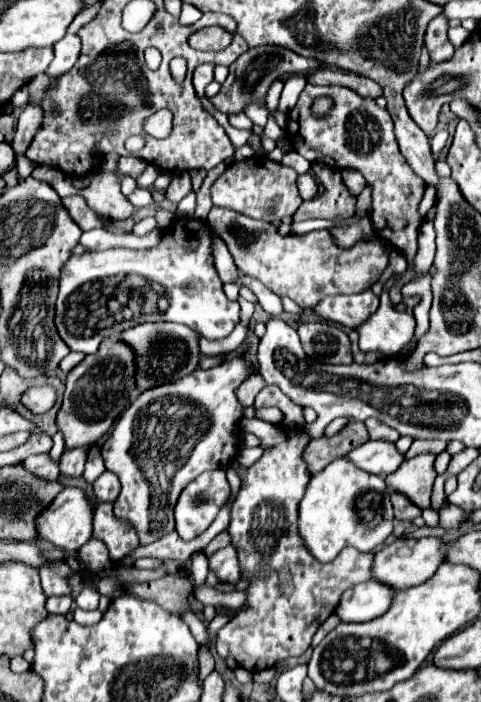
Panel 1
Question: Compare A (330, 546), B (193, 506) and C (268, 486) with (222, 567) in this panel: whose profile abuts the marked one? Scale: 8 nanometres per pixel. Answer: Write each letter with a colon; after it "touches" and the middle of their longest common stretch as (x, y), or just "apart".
A: apart
B: apart
C: touches (238, 559)

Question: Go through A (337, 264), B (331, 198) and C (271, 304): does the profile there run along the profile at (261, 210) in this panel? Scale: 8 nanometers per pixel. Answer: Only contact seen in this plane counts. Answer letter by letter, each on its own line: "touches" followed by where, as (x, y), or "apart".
A: touches (245, 214)
B: touches (298, 207)
C: apart

